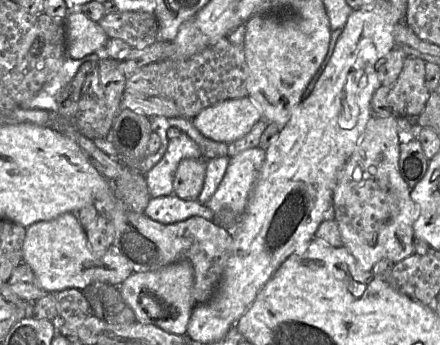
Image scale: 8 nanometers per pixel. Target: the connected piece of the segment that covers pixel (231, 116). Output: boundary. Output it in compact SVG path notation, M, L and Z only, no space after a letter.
M244 97L209 106L192 122L206 138L230 144L244 137L262 118L262 112L255 102L249 97Z

